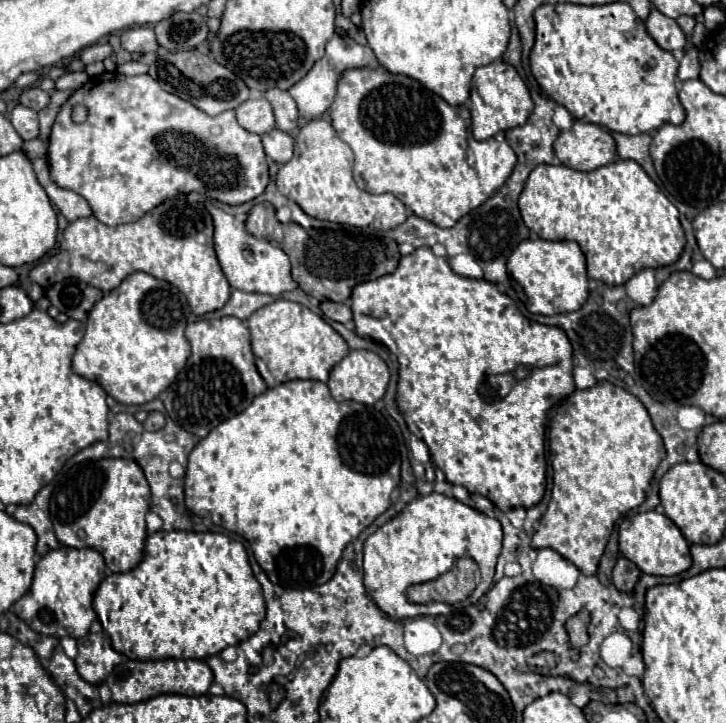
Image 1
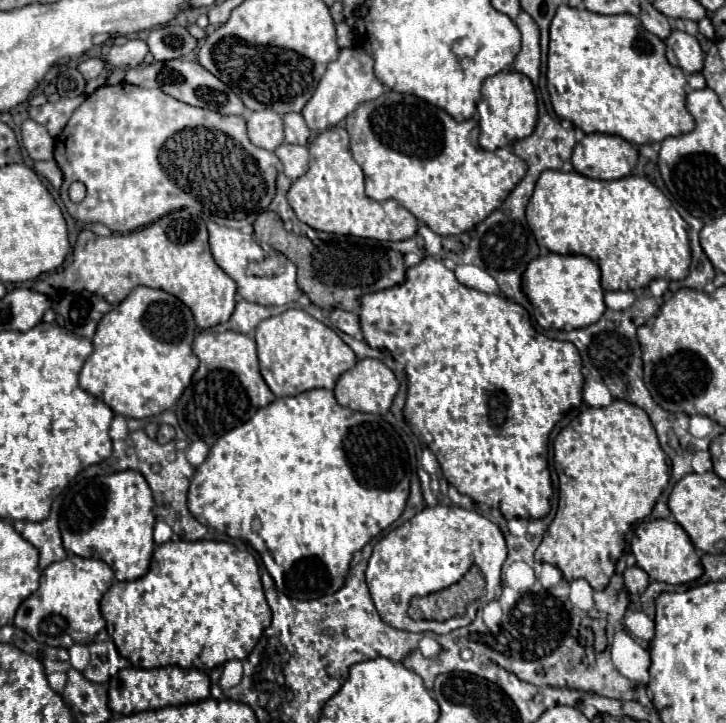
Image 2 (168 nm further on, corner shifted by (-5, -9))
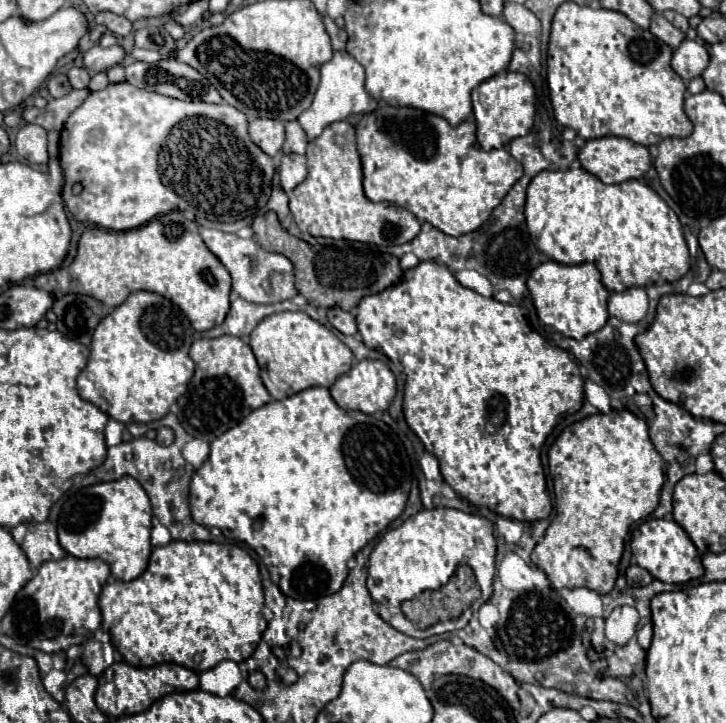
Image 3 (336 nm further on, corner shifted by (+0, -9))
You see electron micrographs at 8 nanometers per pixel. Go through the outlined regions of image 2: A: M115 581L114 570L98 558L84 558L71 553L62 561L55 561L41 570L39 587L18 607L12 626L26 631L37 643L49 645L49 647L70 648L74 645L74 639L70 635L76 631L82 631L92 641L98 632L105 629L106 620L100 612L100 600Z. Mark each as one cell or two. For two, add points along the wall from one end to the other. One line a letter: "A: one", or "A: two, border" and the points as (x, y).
A: one

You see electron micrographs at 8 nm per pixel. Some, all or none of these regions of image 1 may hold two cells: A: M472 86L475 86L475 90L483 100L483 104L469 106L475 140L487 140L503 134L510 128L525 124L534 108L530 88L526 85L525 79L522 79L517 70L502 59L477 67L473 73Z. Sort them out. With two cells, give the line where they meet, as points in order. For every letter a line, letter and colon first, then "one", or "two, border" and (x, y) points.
A: one

